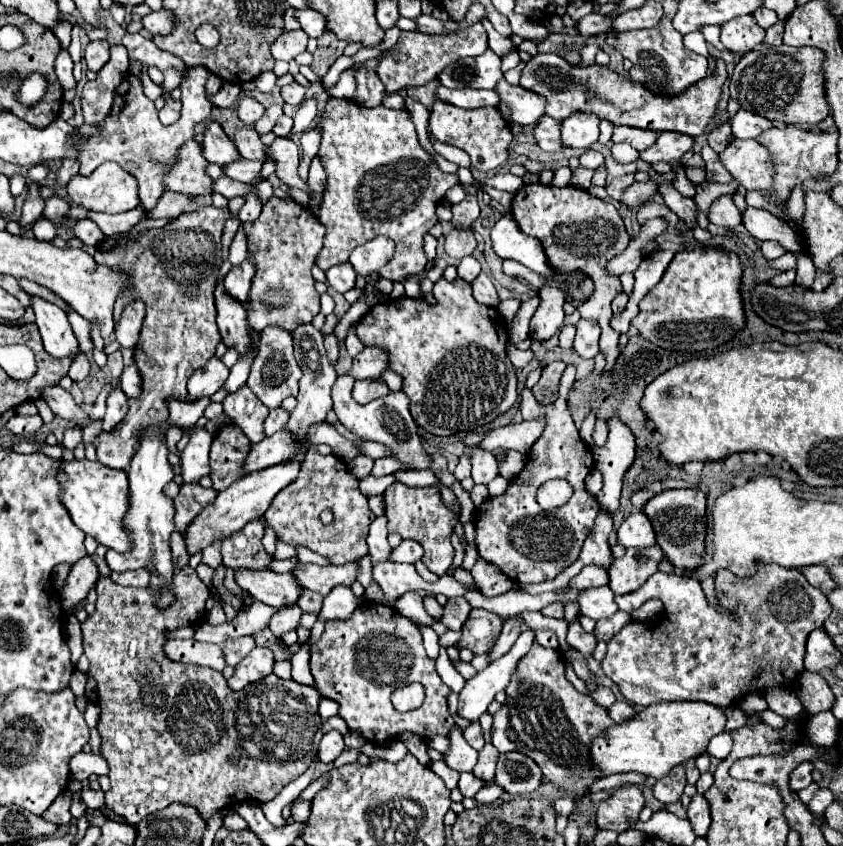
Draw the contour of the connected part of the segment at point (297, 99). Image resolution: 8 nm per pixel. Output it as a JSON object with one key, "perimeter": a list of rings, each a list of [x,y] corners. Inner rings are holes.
{"perimeter":[[[299,83],[285,85],[285,87],[281,87],[281,97],[289,105],[301,105],[305,101],[305,87],[301,87]]]}

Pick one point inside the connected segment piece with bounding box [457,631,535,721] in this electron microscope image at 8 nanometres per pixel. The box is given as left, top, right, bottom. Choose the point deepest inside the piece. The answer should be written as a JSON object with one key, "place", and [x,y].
{"place":[474,699]}

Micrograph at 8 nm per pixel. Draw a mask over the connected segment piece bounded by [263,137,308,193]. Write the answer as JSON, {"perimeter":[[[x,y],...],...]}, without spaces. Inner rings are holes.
{"perimeter":[[[277,137],[271,145],[265,145],[265,157],[275,163],[275,175],[281,183],[297,187],[308,193],[306,182],[298,176],[299,145],[295,145],[289,137]]]}

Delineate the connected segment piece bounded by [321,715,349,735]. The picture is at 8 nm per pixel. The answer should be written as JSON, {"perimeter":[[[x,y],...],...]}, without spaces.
{"perimeter":[[[337,715],[331,717],[331,719],[327,719],[327,721],[323,721],[323,729],[321,729],[321,731],[323,731],[323,733],[329,733],[331,729],[337,729],[337,731],[343,733],[343,735],[349,731],[347,725],[345,725],[345,721],[341,721],[341,717],[337,717]]]}

